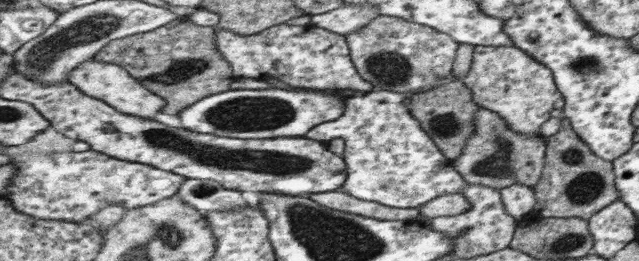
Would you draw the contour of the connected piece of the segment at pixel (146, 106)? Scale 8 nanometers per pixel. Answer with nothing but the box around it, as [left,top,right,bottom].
[70,59,167,119]

